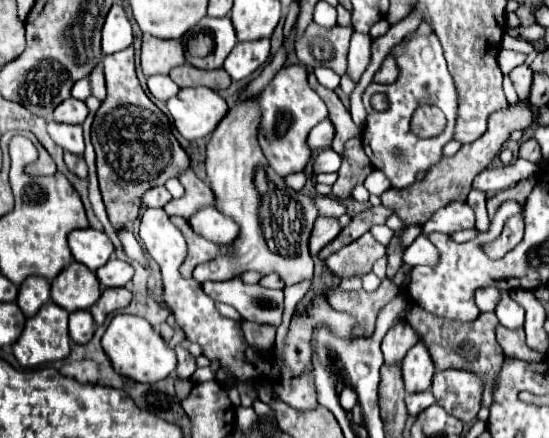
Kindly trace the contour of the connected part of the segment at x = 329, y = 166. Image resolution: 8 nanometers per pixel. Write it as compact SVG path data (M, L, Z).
M324 149L322 153L318 153L318 157L314 159L314 173L332 173L338 171L342 165L342 157L338 153L334 153L332 149Z

